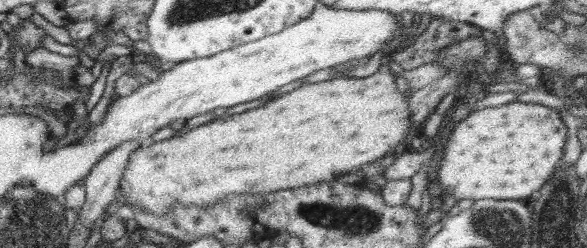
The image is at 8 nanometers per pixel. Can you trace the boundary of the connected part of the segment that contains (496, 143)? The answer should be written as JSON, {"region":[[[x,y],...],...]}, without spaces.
{"region":[[[512,101],[503,106],[472,110],[450,134],[438,166],[444,195],[463,199],[530,201],[551,178],[564,156],[567,129],[562,112],[542,104]]]}

